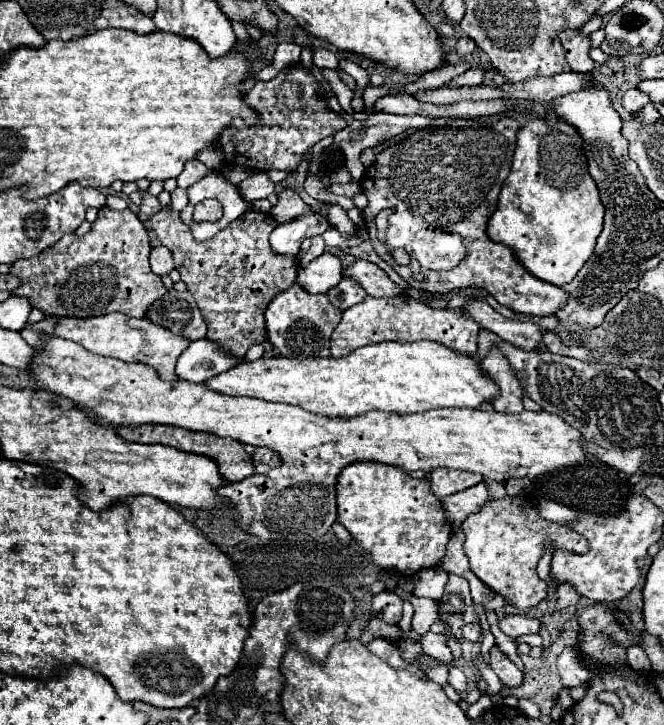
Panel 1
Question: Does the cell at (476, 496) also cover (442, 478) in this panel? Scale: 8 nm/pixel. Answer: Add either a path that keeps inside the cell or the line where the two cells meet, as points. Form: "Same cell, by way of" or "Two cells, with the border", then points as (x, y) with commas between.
Two cells, with the border (441, 499), (451, 496), (452, 494), (460, 493), (462, 490), (467, 490), (468, 488), (476, 486), (476, 484), (480, 484), (480, 482), (483, 481)

